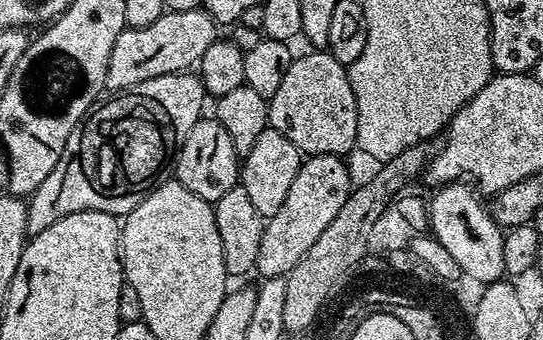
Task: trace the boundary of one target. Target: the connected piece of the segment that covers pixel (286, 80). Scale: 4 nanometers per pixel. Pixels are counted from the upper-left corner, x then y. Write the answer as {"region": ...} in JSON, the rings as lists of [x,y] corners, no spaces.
{"region":[[[313,49],[308,56],[293,59],[274,97],[268,100],[268,126],[282,133],[282,137],[289,139],[305,156],[347,156],[356,147],[358,133],[358,101],[350,85],[348,68],[342,66],[327,49]]]}

